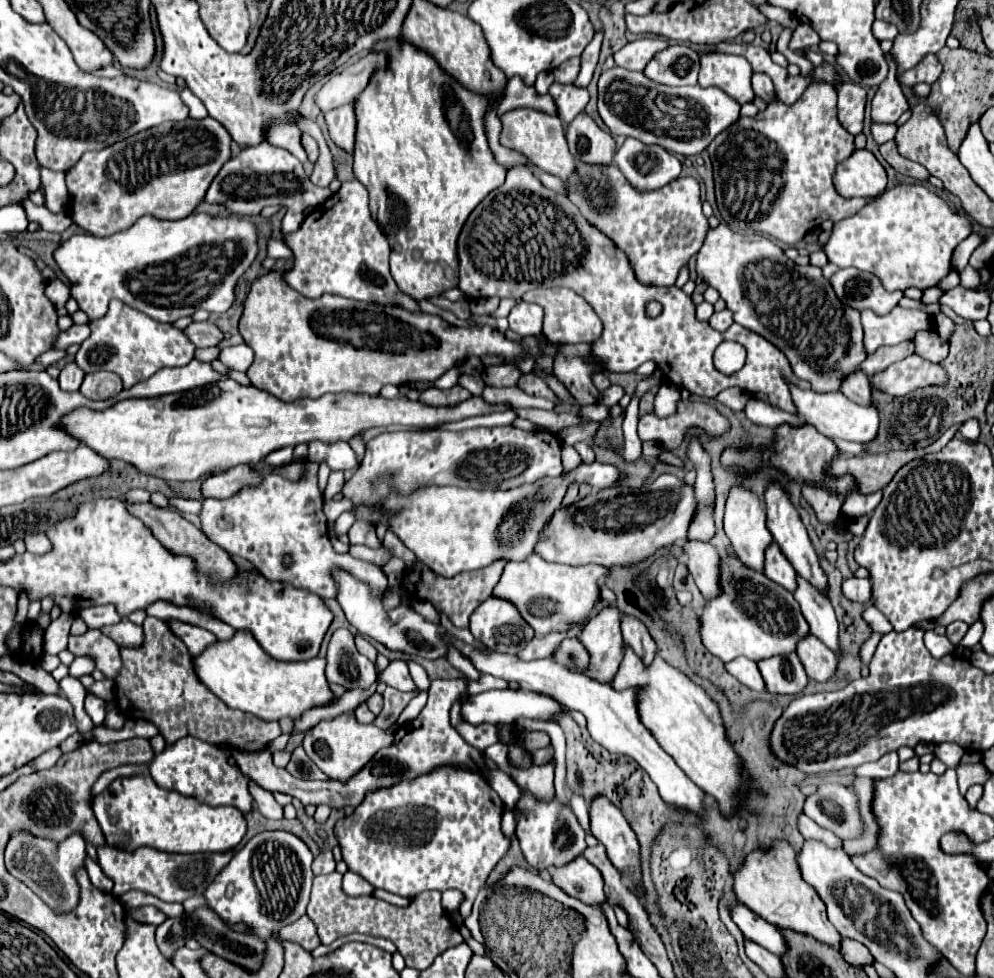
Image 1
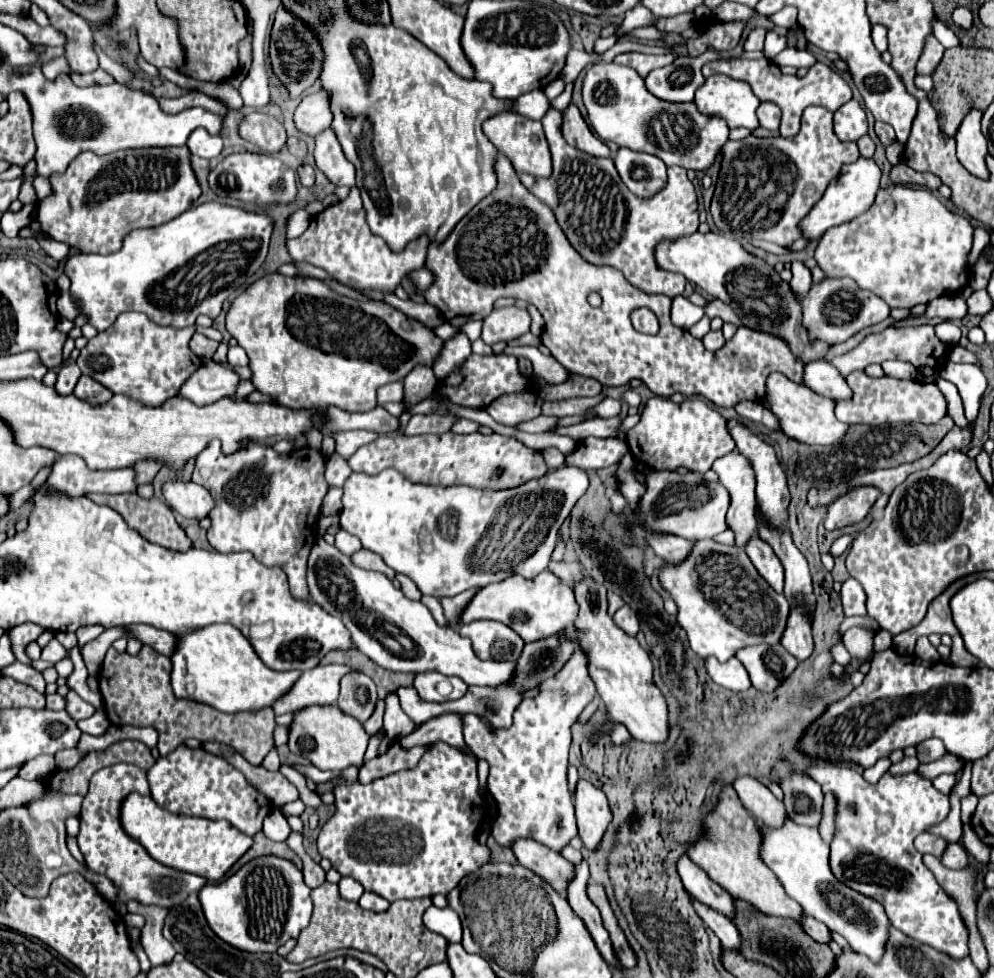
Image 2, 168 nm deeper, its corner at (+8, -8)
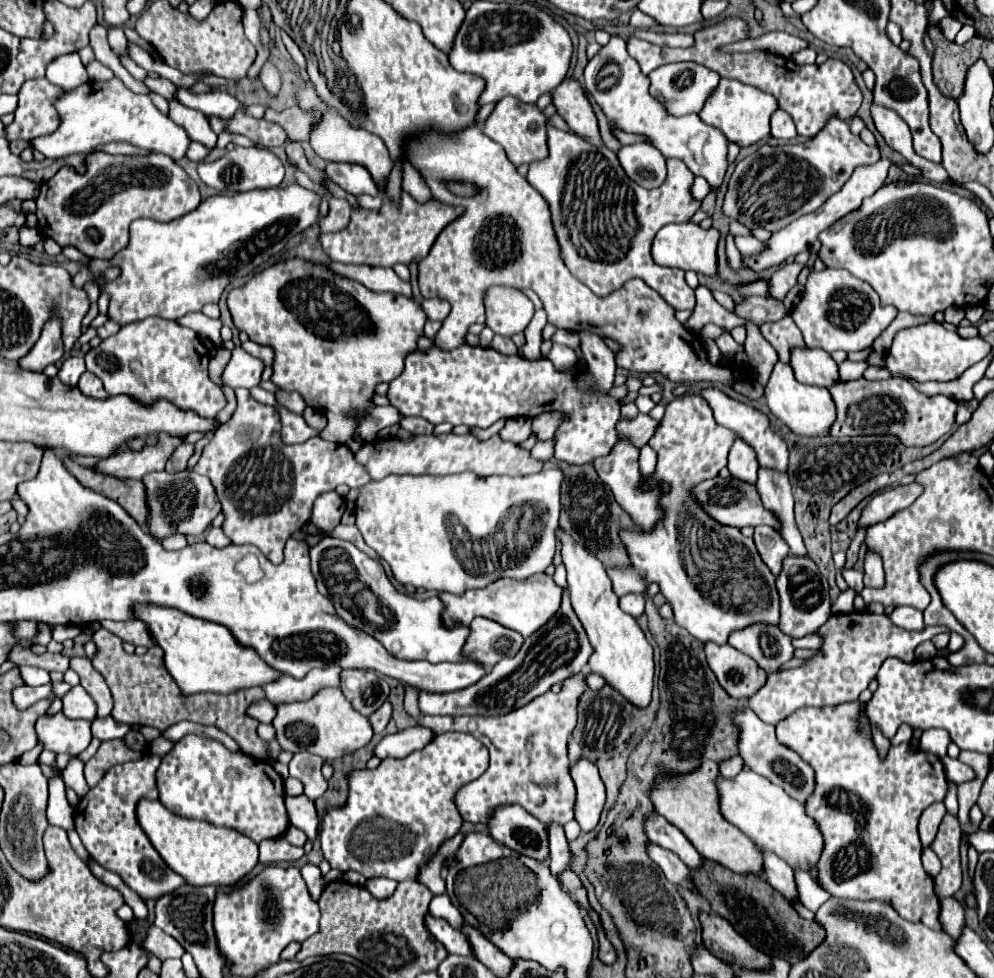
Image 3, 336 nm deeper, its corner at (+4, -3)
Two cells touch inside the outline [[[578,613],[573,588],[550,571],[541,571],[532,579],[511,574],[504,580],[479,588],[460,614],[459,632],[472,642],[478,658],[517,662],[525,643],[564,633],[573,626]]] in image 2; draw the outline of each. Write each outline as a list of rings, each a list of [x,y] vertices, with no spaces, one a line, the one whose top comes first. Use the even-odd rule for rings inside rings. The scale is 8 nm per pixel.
[[[545,570],[532,579],[511,574],[504,580],[479,588],[471,602],[464,607],[464,612],[460,614],[459,626],[476,620],[499,621],[516,631],[525,643],[531,643],[558,632],[564,633],[567,628],[573,626],[578,613],[579,605],[573,588]]]
[[[476,620],[459,626],[460,635],[472,642],[478,658],[517,662],[525,641],[508,625],[493,620]]]

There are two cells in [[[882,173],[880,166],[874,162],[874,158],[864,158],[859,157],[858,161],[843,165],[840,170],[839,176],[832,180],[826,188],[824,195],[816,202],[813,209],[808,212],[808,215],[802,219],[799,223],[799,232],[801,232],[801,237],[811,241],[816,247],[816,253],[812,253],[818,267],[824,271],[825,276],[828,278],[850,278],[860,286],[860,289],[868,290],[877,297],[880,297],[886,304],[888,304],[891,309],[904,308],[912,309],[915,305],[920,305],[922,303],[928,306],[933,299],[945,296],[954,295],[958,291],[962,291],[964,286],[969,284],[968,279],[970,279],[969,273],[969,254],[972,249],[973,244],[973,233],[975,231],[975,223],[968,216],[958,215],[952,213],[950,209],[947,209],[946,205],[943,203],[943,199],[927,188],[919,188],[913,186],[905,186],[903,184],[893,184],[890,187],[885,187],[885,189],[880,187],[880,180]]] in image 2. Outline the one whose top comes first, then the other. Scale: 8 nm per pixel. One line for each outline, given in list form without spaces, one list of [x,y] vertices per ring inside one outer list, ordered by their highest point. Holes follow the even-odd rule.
[[[860,156],[858,161],[843,165],[839,176],[828,184],[824,195],[816,202],[808,215],[800,221],[799,232],[801,232],[801,237],[814,244],[822,238],[822,235],[828,229],[843,223],[849,223],[849,221],[868,211],[881,188],[881,176],[880,166],[874,162],[874,158]]]
[[[893,184],[890,187],[885,187],[885,189],[880,188],[875,197],[874,203],[870,206],[870,209],[862,215],[856,217],[849,223],[843,223],[828,229],[822,238],[816,241],[814,246],[816,247],[816,253],[812,253],[818,267],[824,271],[825,276],[828,278],[850,278],[860,286],[860,289],[868,290],[877,297],[880,297],[886,304],[888,304],[891,309],[904,308],[912,309],[915,305],[920,305],[922,303],[925,306],[928,306],[933,299],[945,296],[945,295],[954,295],[958,291],[962,291],[964,286],[969,284],[968,279],[970,279],[969,273],[969,254],[972,249],[973,244],[973,233],[975,231],[975,223],[968,216],[958,215],[952,213],[950,209],[947,209],[946,205],[943,203],[943,199],[927,188],[919,188],[913,186],[905,186],[903,184]]]

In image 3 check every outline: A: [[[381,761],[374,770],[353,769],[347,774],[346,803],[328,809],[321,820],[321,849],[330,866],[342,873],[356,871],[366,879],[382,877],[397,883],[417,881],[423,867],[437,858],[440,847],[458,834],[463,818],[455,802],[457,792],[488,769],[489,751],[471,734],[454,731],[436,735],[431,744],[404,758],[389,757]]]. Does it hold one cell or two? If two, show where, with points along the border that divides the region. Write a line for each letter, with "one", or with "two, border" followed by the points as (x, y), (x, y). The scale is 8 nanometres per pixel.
A: one

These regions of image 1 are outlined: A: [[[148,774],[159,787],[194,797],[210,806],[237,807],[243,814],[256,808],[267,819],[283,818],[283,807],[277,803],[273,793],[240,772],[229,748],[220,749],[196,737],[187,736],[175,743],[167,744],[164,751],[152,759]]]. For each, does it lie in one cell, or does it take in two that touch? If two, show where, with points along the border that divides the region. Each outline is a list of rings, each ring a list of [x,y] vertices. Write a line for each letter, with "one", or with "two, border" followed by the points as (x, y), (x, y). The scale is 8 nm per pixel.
A: two, border (247, 778), (248, 793), (252, 798), (253, 807)

